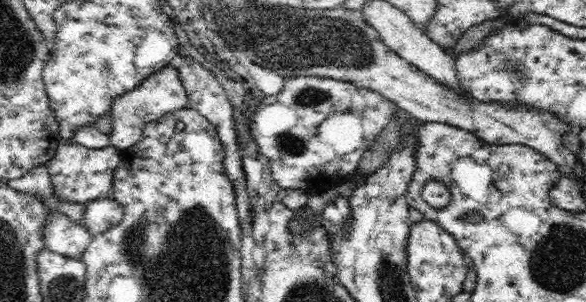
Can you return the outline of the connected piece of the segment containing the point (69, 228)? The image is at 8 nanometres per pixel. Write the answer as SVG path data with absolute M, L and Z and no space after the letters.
M57 210L46 218L43 227L44 246L69 259L82 260L93 236L68 215Z

